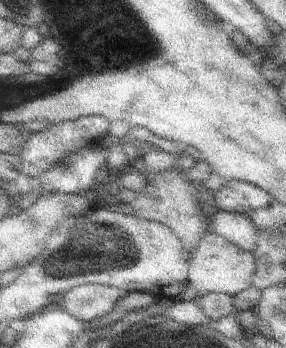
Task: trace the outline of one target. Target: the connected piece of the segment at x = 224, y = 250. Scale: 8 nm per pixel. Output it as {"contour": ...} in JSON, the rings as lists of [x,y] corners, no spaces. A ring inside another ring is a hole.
{"contour":[[[211,229],[199,241],[198,247],[192,253],[188,286],[178,296],[178,300],[189,301],[196,295],[204,295],[208,292],[227,293],[234,297],[252,285],[255,271],[256,258],[252,252],[239,248]]]}

